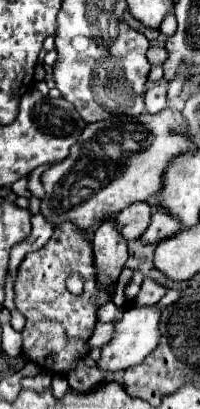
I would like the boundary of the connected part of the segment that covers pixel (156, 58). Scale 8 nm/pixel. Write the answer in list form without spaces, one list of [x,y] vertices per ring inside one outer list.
[[[150,46],[147,50],[147,60],[151,64],[163,64],[167,58],[167,50],[159,46]]]

